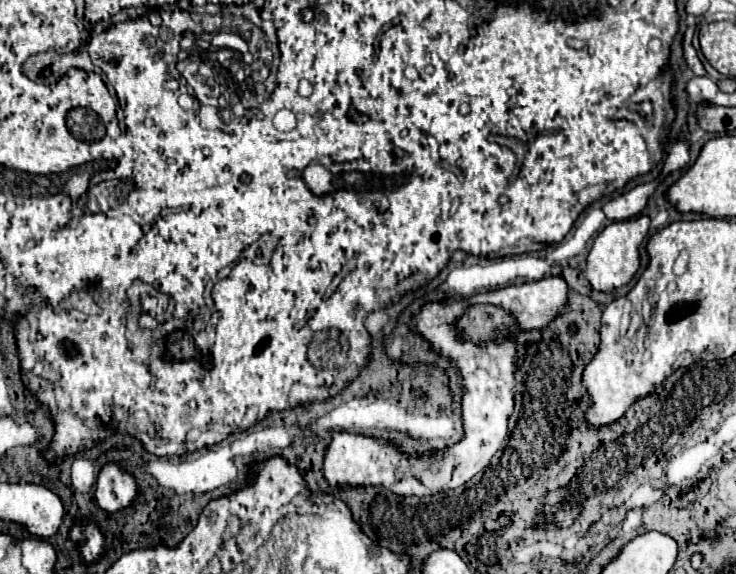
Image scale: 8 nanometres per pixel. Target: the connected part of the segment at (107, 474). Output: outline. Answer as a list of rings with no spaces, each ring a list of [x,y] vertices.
[[[109,463],[98,475],[94,498],[104,511],[114,513],[128,507],[134,501],[136,491],[138,491],[138,485],[134,477],[122,471],[117,464]]]

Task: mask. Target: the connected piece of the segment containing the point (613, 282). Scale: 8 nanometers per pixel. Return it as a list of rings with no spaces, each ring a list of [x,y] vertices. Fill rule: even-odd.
[[[638,217],[638,219],[626,219],[614,221],[596,237],[586,264],[586,277],[596,291],[610,293],[612,289],[624,287],[630,283],[630,279],[636,275],[640,267],[640,245],[649,232],[650,219]]]

